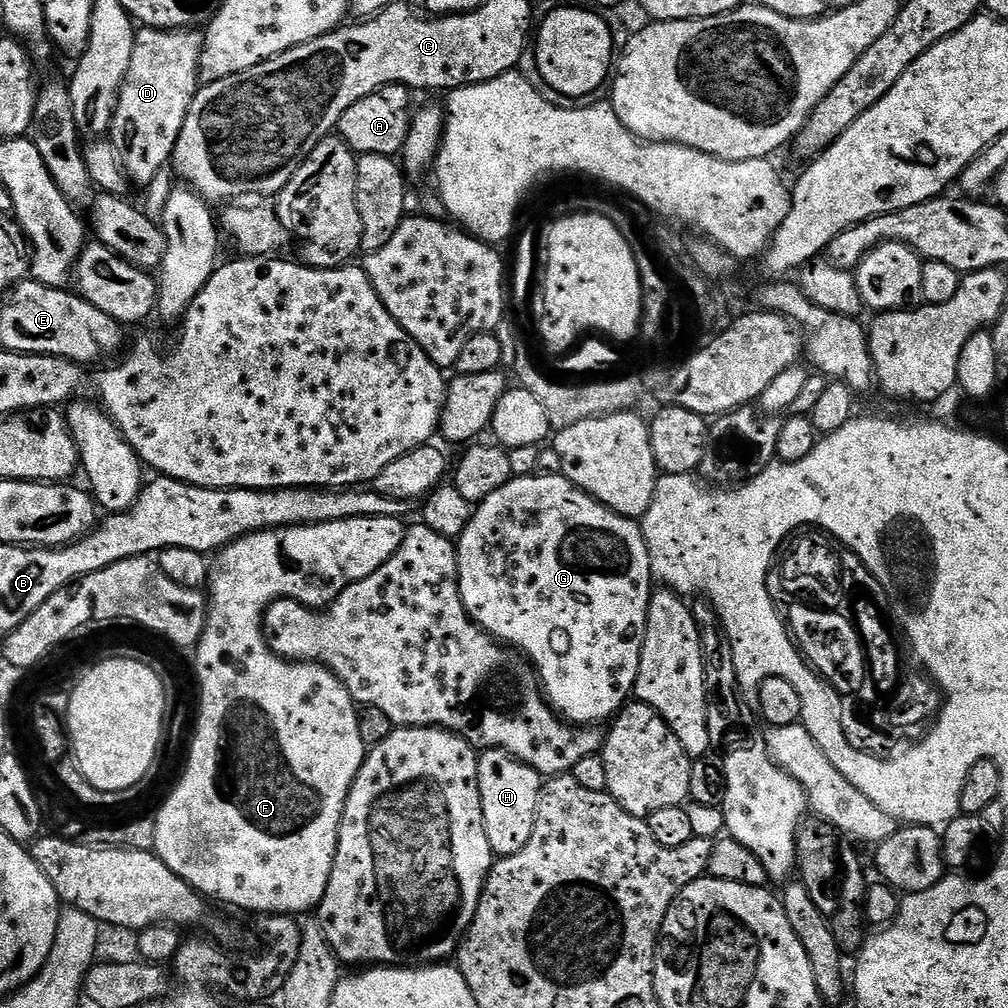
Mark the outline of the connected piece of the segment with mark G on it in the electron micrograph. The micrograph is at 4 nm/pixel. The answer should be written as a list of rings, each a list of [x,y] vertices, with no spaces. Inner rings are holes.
[[[563,474],[540,475],[513,476],[506,482],[506,486],[498,486],[498,490],[494,490],[494,494],[490,494],[490,498],[475,505],[466,530],[462,530],[460,539],[455,541],[460,597],[466,614],[479,626],[481,632],[486,632],[492,639],[519,650],[531,661],[540,682],[542,695],[560,719],[567,720],[570,724],[596,726],[601,723],[599,720],[611,721],[633,695],[636,687],[640,651],[644,645],[646,622],[648,621],[648,603],[654,591],[650,558],[646,550],[644,533],[637,521],[612,512],[605,504],[598,503],[593,496],[570,483]]]

